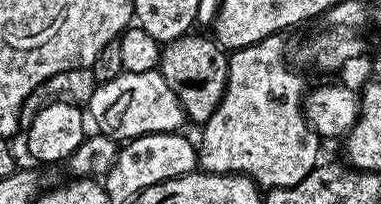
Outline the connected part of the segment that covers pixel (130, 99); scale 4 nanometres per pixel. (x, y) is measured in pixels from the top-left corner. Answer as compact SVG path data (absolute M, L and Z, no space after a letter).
M158 70L145 73L124 71L113 81L96 86L89 104L89 119L95 122L94 130L101 135L108 135L116 141L135 139L139 135L152 135L162 131L179 131L185 116L177 93L169 89L169 81Z

